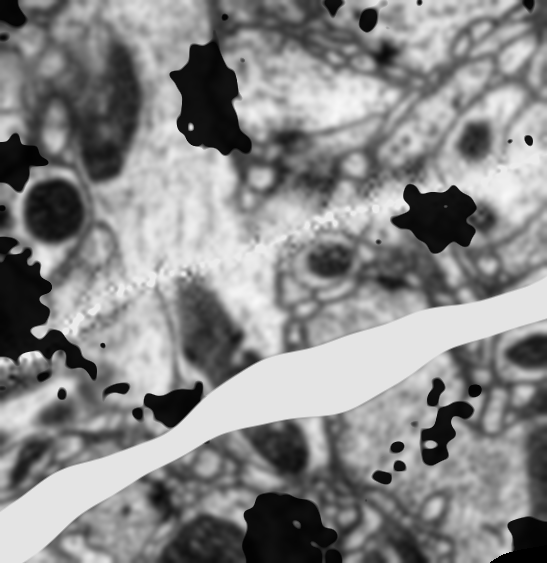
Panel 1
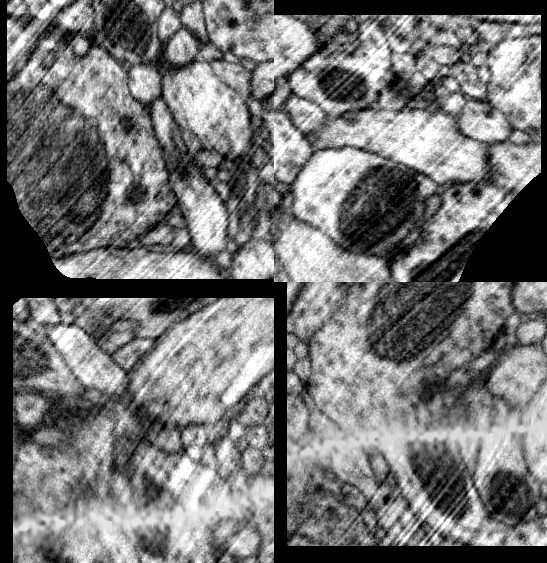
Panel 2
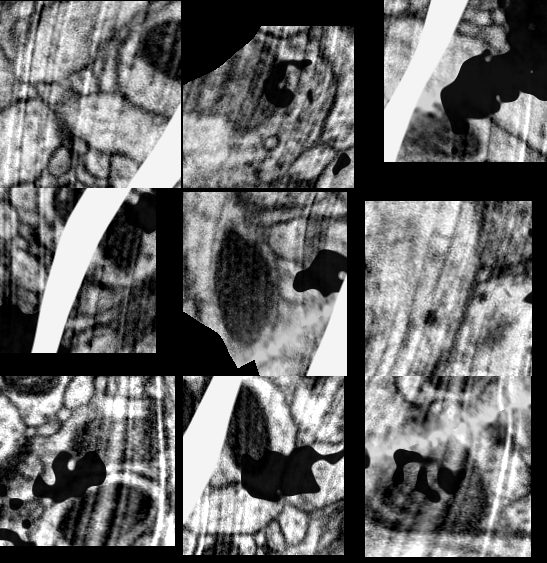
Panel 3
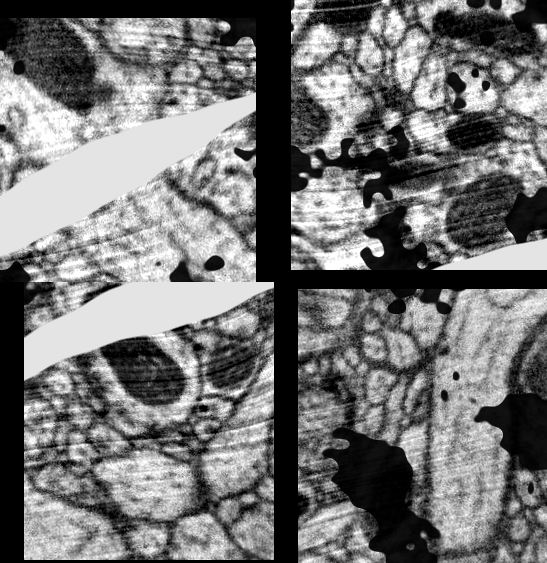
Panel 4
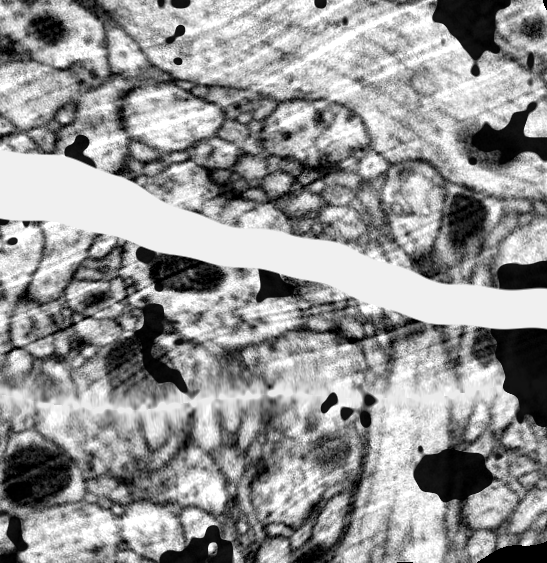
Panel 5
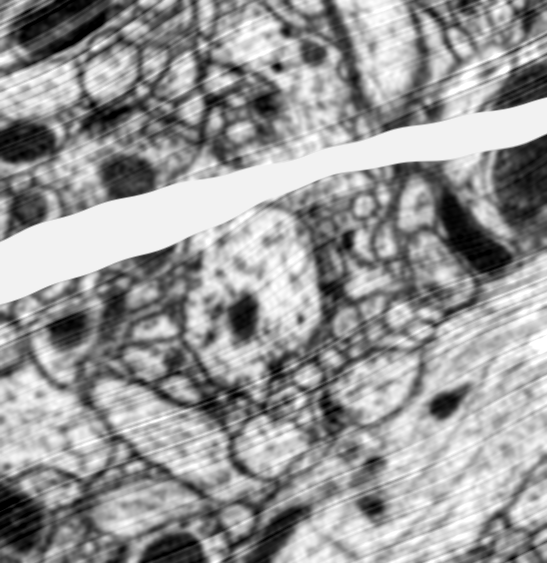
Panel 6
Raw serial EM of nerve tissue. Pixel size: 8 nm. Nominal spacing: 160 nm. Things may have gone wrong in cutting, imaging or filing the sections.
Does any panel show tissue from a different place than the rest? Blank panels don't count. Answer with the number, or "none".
1

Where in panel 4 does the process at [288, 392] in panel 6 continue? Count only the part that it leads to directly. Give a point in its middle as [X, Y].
[108, 442]

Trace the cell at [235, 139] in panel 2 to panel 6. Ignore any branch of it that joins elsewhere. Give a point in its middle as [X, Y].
[267, 447]

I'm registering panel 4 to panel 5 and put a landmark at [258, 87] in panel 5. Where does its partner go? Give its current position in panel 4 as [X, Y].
[39, 481]

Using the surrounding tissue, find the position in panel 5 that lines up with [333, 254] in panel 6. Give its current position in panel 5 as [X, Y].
[314, 292]

